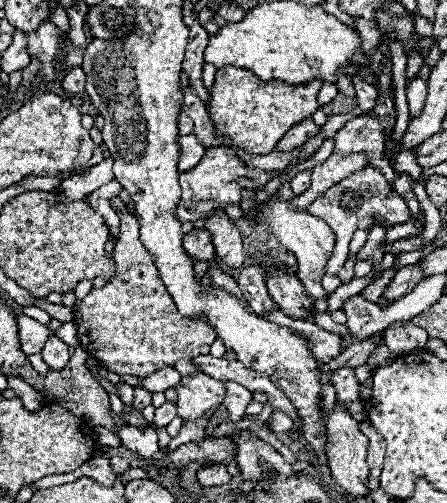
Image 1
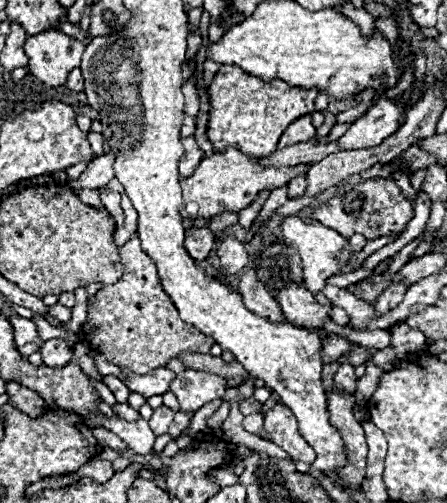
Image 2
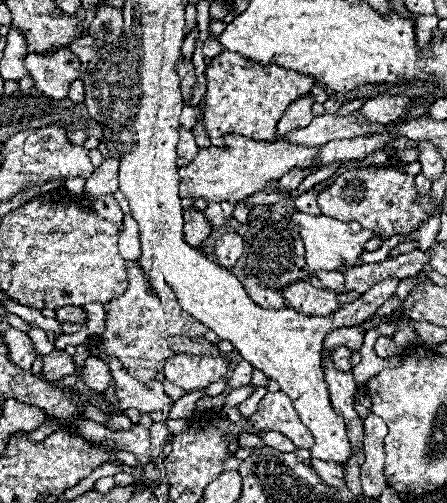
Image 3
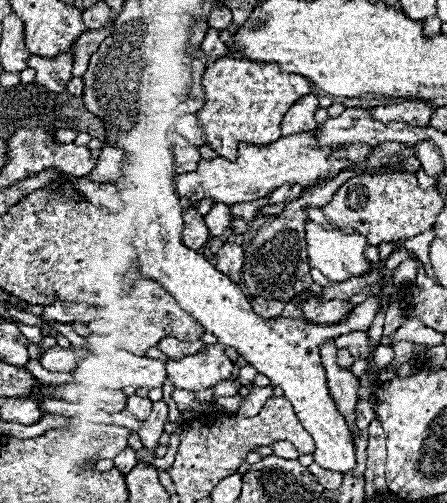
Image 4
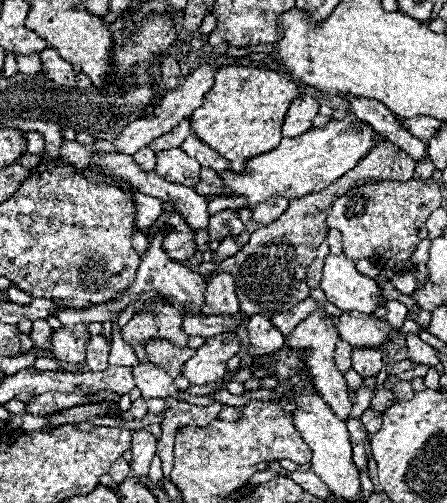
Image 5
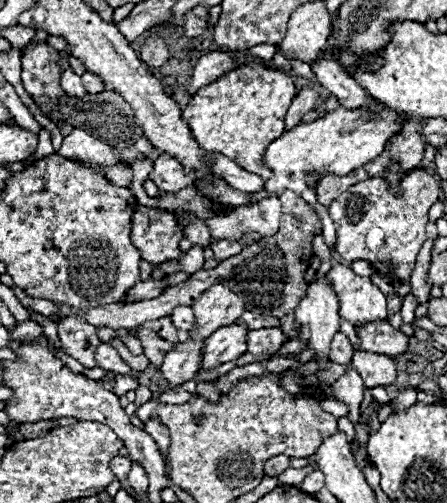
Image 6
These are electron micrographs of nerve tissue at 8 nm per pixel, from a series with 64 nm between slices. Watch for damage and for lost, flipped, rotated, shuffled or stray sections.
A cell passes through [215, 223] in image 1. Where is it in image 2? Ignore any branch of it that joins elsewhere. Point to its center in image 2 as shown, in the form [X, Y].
[232, 254]

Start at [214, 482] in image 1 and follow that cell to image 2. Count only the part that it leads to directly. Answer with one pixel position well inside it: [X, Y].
[224, 476]

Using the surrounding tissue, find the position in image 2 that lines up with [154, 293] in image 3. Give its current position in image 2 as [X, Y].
[153, 280]

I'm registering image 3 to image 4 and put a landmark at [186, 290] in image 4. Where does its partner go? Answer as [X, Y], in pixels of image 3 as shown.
[183, 285]

